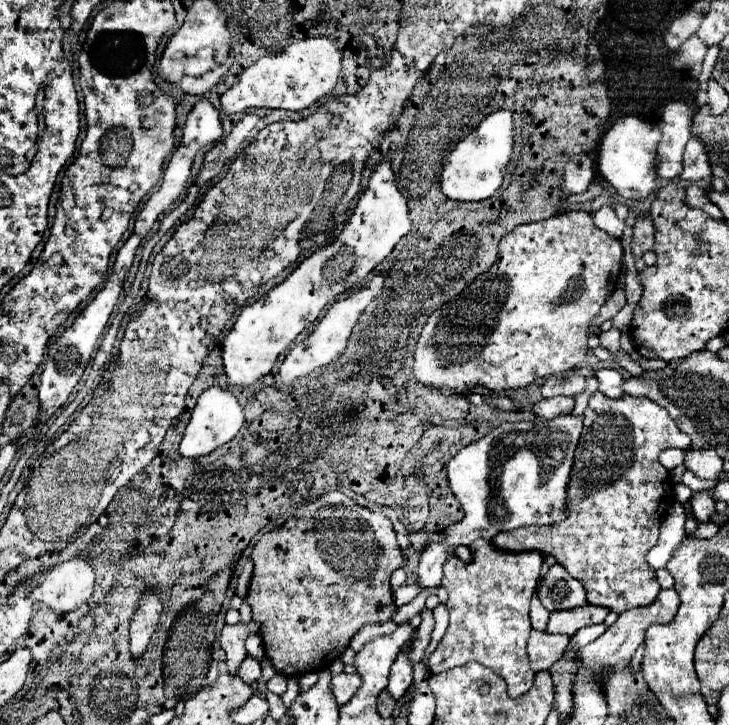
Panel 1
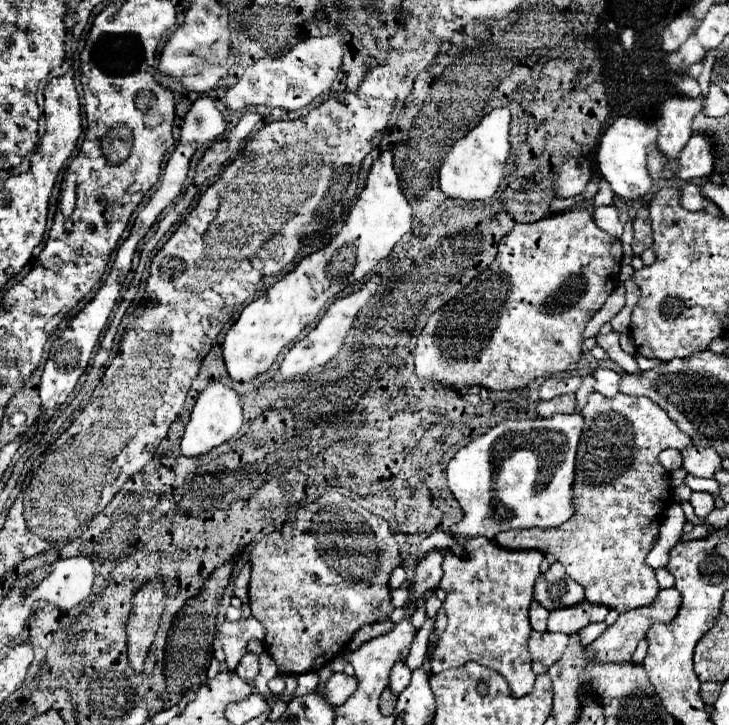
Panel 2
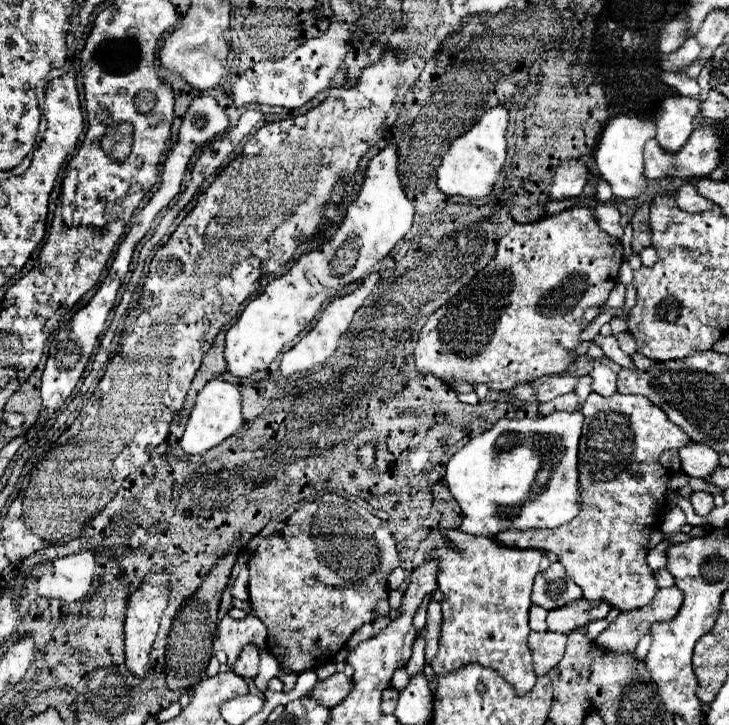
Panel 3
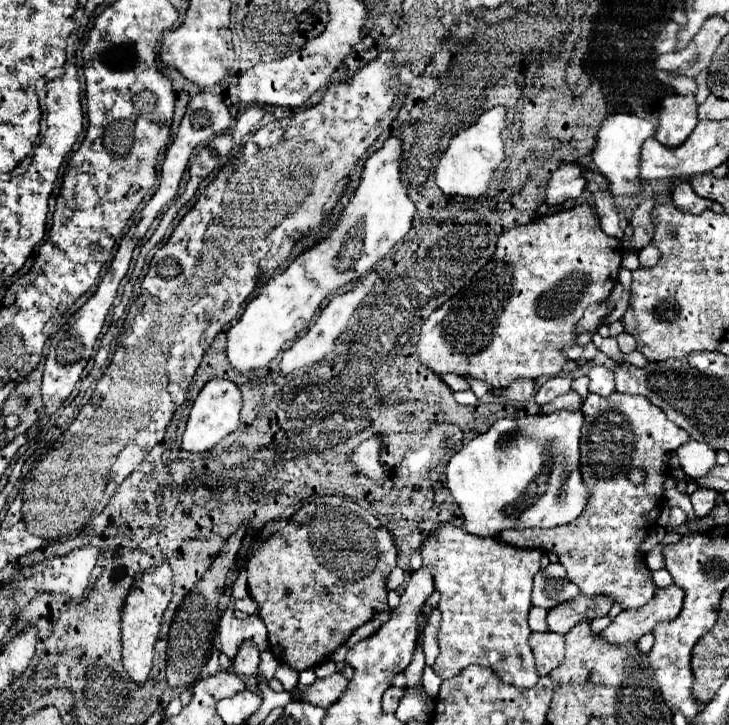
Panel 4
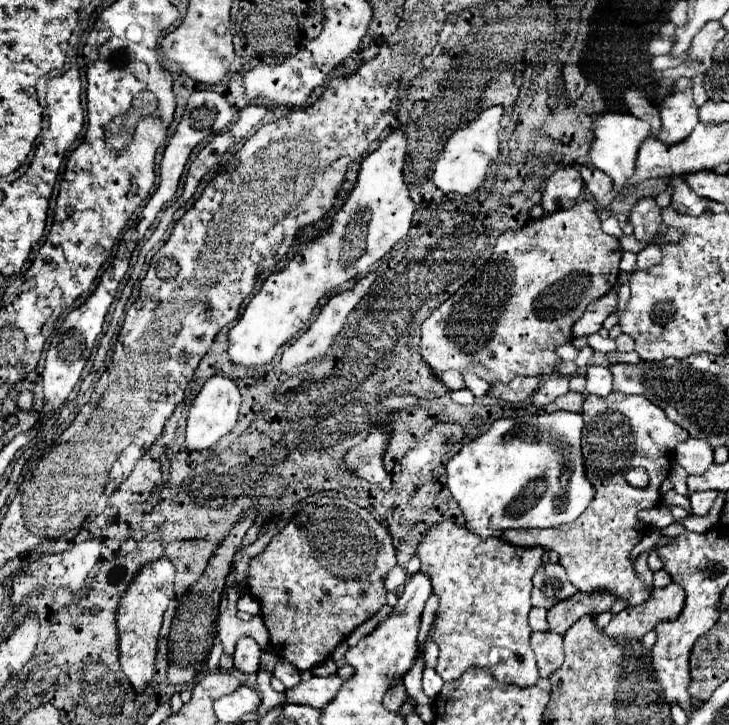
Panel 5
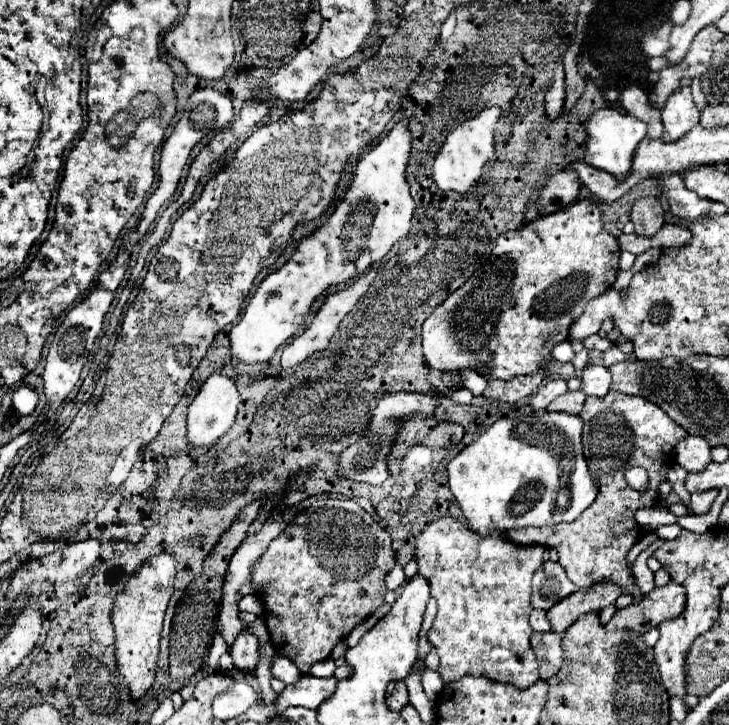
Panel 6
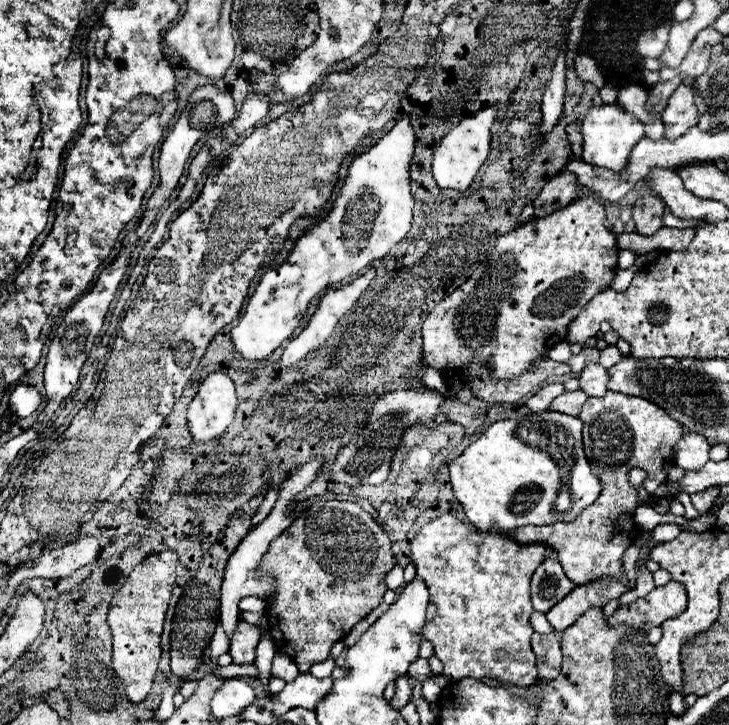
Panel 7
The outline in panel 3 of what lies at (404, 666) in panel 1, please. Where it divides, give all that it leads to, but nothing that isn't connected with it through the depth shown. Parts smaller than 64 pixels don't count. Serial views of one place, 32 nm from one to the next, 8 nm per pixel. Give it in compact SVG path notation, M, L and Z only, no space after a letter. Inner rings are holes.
M398 666L394 670L394 676L392 676L392 688L394 690L404 690L408 686L408 682L410 682L410 674L406 672L404 666Z

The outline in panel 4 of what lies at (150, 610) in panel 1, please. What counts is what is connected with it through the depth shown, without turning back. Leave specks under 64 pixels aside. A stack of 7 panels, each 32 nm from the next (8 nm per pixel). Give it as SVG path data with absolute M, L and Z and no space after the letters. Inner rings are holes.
M168 564L144 572L140 584L134 590L130 590L126 596L124 614L122 614L122 662L130 678L138 684L142 684L150 676L154 642L160 630L162 614L170 598L172 598L172 568Z

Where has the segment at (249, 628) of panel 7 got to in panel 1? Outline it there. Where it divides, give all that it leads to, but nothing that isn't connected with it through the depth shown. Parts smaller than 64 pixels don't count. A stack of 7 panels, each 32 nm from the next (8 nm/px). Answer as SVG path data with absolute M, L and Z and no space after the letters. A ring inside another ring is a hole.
M246 658L244 664L240 666L240 672L238 676L246 682L246 684L256 684L258 678L262 676L262 668L260 668L260 662L254 660L254 658Z

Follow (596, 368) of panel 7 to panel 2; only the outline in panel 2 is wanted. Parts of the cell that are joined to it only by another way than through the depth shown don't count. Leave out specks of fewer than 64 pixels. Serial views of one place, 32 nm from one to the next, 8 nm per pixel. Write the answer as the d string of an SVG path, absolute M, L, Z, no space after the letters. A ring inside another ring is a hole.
M596 368L594 374L596 378L596 392L608 396L608 398L614 398L616 394L620 394L620 374L614 372L614 370L608 370L608 368Z

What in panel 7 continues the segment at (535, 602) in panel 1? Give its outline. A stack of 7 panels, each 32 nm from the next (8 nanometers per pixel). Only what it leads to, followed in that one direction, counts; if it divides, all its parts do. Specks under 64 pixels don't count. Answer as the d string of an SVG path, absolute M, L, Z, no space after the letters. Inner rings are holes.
M532 612L530 624L532 624L532 628L534 628L536 632L540 632L540 634L550 634L550 632L554 630L554 628L550 626L550 622L546 620L546 614L542 614L542 612Z

